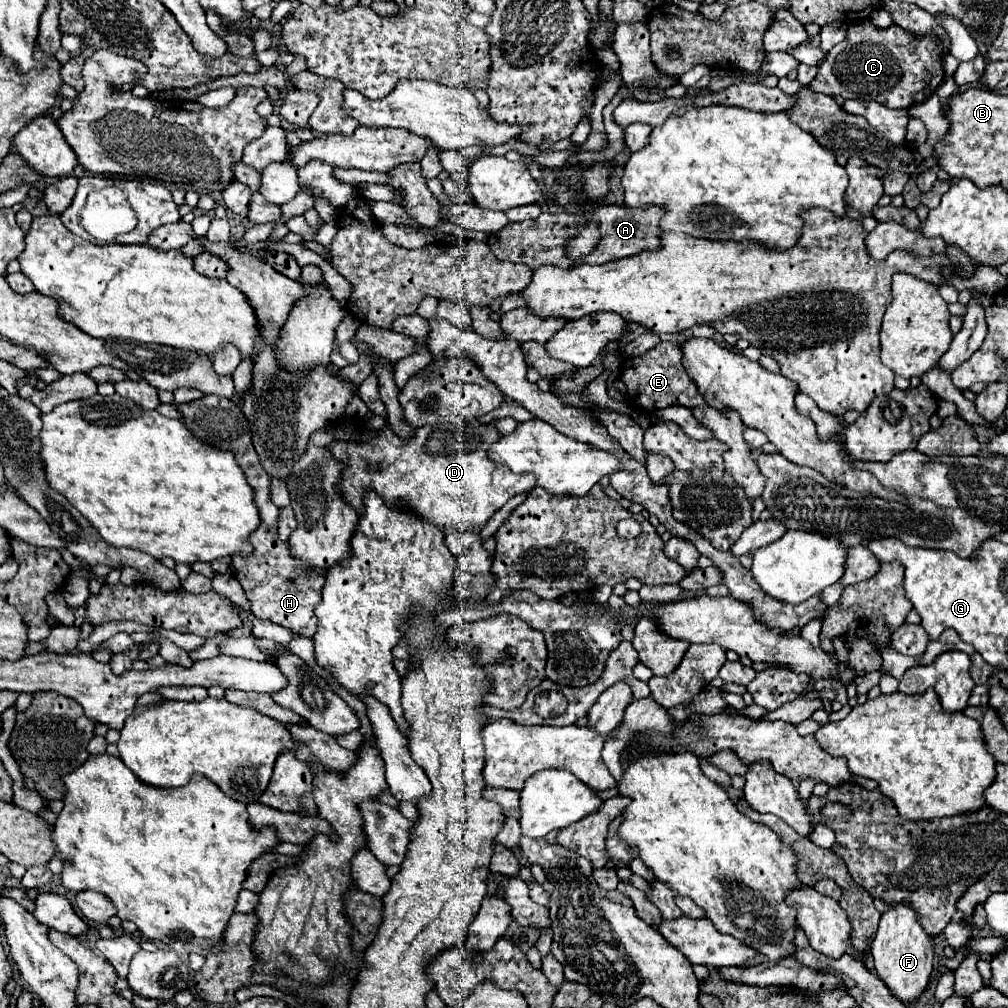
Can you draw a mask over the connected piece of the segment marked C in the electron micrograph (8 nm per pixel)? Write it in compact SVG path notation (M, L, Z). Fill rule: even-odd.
M864 19L848 25L846 39L824 57L810 89L844 99L876 101L892 109L908 109L928 99L942 81L942 53L936 47L936 39L908 33L898 25L880 31Z

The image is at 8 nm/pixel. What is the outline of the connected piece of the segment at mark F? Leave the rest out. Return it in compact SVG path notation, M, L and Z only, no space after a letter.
M896 905L890 911L882 913L880 927L870 945L870 953L874 957L874 967L878 977L888 985L892 995L896 995L902 1003L916 1003L926 991L932 975L934 949L930 943L930 935L916 921L916 913L908 905Z

